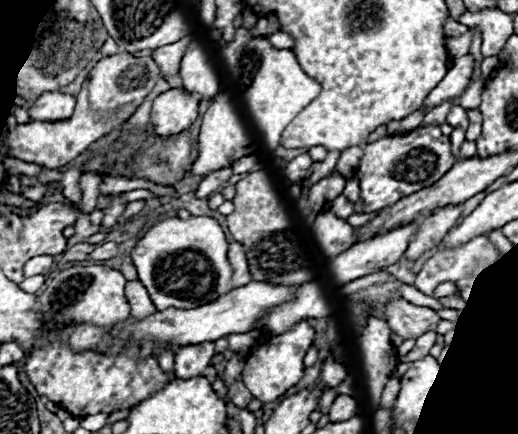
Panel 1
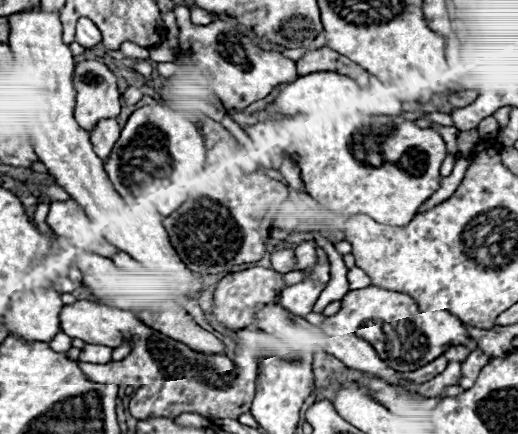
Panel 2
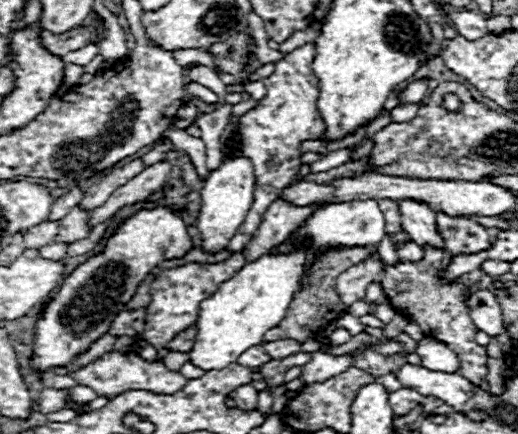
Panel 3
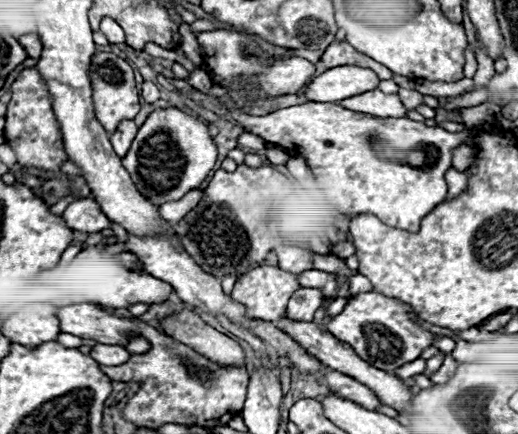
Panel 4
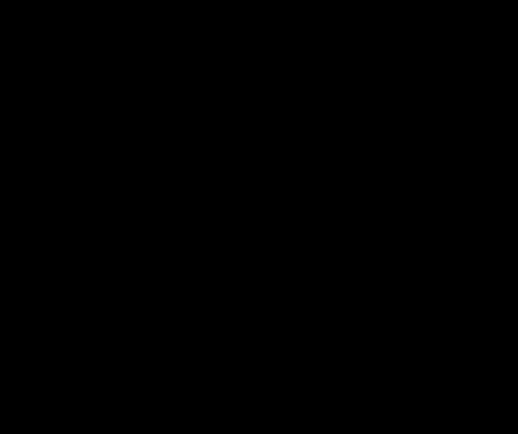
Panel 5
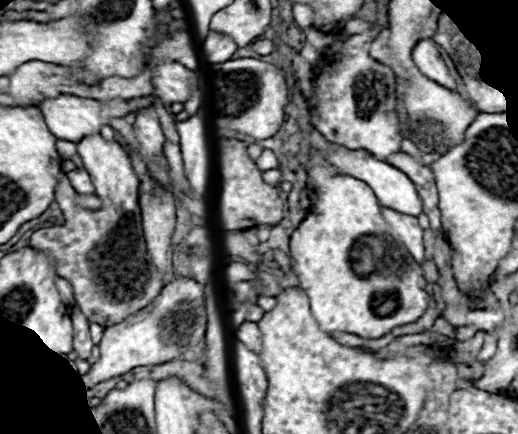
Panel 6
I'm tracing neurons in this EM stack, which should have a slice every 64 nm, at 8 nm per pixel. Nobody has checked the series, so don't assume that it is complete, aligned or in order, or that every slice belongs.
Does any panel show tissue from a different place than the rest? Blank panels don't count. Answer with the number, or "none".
3

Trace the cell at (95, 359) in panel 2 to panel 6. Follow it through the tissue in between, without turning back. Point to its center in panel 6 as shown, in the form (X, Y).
(79, 178)

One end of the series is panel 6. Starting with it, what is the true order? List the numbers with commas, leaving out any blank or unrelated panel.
6, 2, 4, 1

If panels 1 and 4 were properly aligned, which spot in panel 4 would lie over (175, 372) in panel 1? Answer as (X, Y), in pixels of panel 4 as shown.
(74, 205)

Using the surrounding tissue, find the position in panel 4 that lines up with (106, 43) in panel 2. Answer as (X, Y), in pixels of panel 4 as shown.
(127, 40)

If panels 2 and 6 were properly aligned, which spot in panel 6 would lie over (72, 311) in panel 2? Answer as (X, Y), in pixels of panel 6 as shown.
(99, 139)

